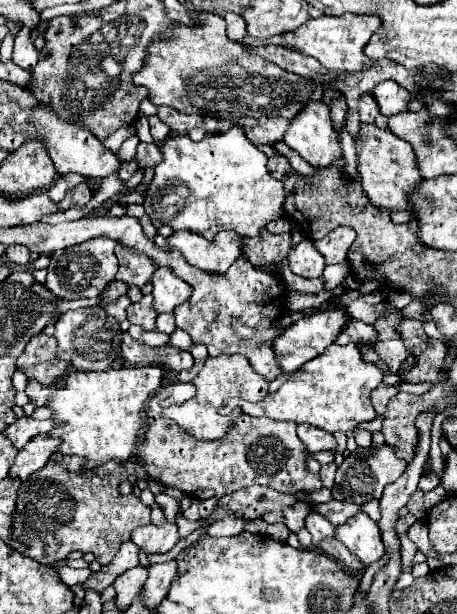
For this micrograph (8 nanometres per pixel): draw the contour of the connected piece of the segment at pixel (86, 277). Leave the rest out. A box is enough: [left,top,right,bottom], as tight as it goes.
[46,237,120,299]

